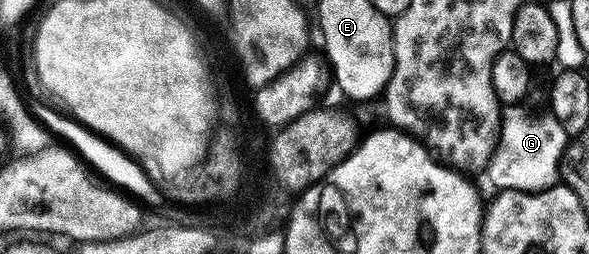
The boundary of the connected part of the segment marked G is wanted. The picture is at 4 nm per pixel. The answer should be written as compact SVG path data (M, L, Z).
M511 107L503 111L502 125L499 129L499 143L486 169L495 189L532 191L538 193L555 185L560 176L560 165L563 151L566 149L570 136L564 132L563 125L556 120L554 114L526 114L521 107Z

